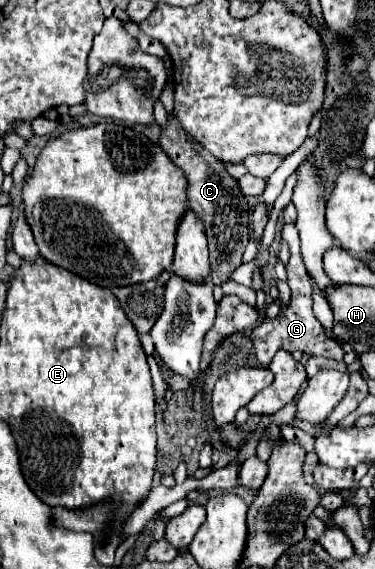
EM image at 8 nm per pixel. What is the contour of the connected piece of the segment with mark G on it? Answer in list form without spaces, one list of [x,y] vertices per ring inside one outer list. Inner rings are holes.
[[[286,224],[282,228],[282,238],[290,246],[290,260],[286,264],[286,272],[288,272],[288,280],[286,282],[288,282],[288,286],[292,290],[292,298],[290,298],[290,302],[288,302],[284,312],[280,312],[276,318],[264,318],[252,330],[250,338],[252,338],[254,350],[256,350],[256,358],[258,358],[258,362],[262,366],[268,366],[272,362],[274,354],[280,348],[284,348],[286,352],[300,350],[300,352],[310,354],[310,356],[324,356],[324,358],[332,358],[332,360],[342,360],[344,350],[332,338],[326,336],[322,324],[318,322],[318,318],[312,312],[312,282],[310,282],[310,276],[306,274],[302,258],[300,258],[300,240],[298,240],[296,226],[294,224]]]

